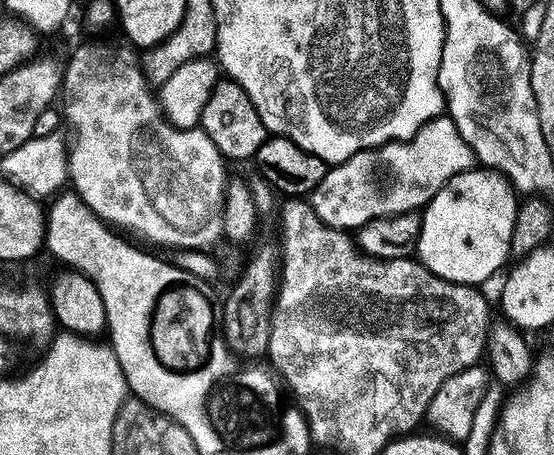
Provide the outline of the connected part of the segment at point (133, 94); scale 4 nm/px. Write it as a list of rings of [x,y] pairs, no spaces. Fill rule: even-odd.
[[[84,44],[72,56],[72,61],[67,62],[64,71],[62,102],[68,107],[68,116],[66,112],[66,124],[72,127],[72,140],[70,136],[70,151],[68,154],[68,175],[70,177],[71,187],[76,195],[82,198],[82,202],[86,202],[86,206],[93,212],[99,220],[103,220],[105,224],[113,229],[119,230],[121,233],[133,232],[136,236],[141,236],[144,240],[149,240],[152,244],[161,244],[168,250],[182,250],[182,242],[174,240],[174,236],[178,236],[178,232],[174,230],[174,226],[170,226],[170,222],[166,222],[166,218],[162,218],[162,214],[158,214],[158,210],[154,210],[154,202],[150,202],[150,198],[146,194],[146,186],[142,186],[140,175],[136,169],[136,161],[132,151],[132,139],[134,132],[138,130],[138,126],[142,126],[144,120],[149,120],[151,116],[157,116],[162,111],[157,93],[154,91],[153,85],[147,76],[144,75],[141,57],[131,47],[115,48],[112,44]]]

